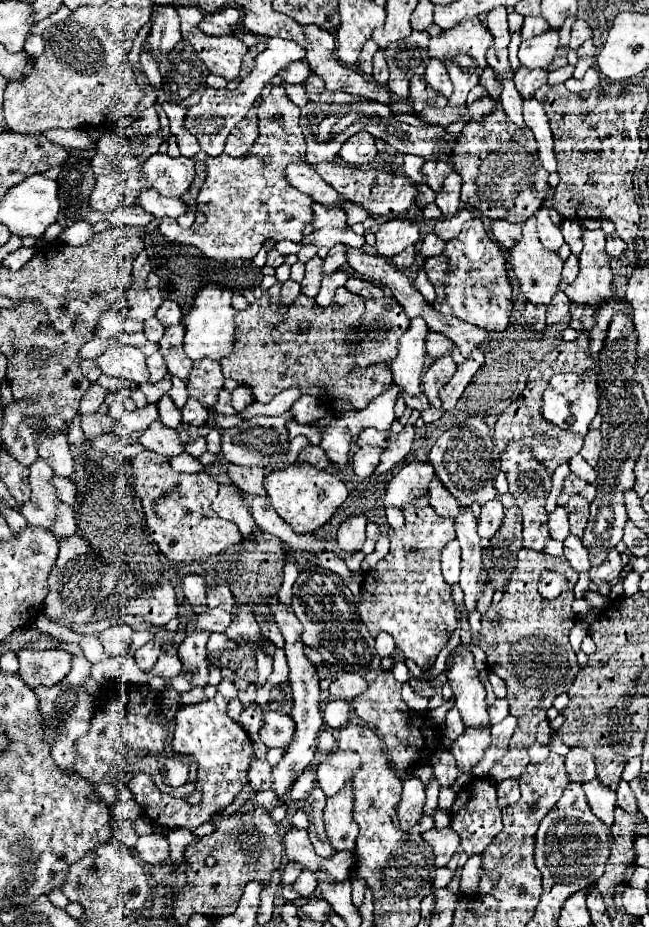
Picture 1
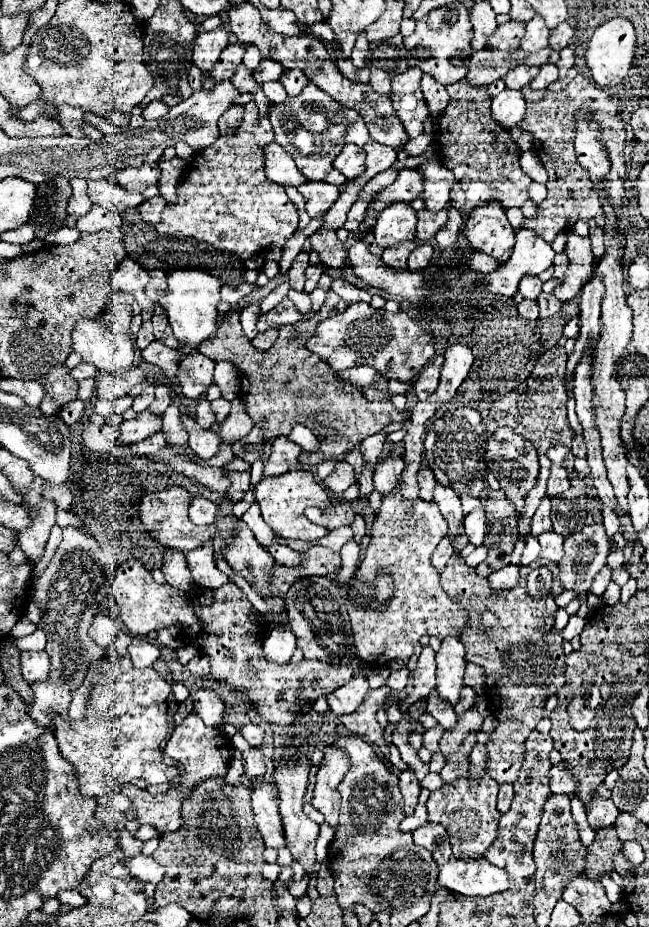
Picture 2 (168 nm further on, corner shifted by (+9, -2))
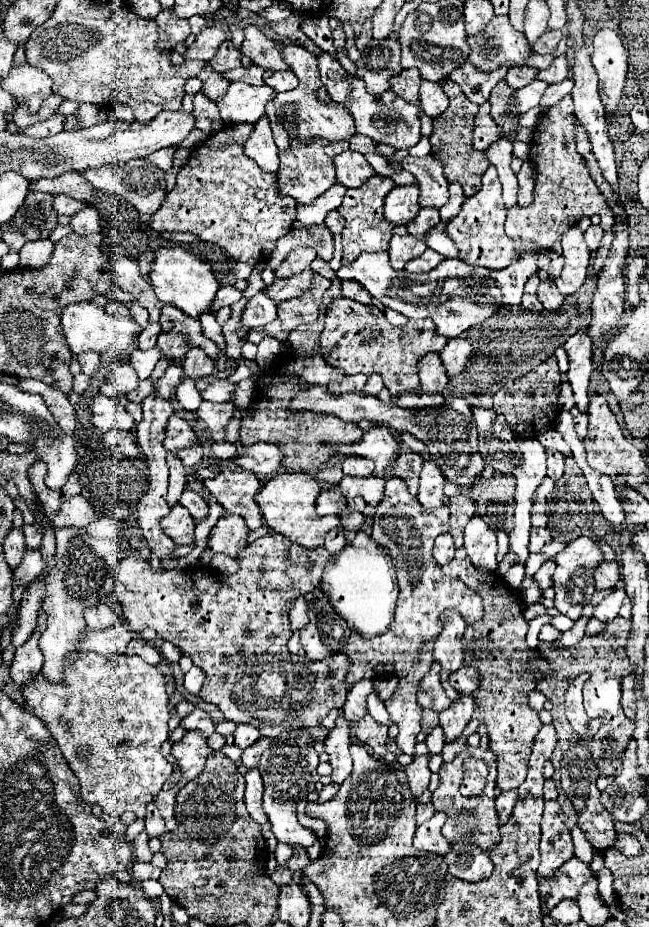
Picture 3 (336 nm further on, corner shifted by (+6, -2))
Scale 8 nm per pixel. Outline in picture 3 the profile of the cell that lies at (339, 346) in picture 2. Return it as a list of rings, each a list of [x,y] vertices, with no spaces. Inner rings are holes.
[[[338,297],[328,303],[326,309],[326,325],[320,335],[322,357],[330,367],[338,367],[344,375],[354,373],[380,373],[384,379],[384,387],[392,397],[400,397],[404,393],[416,391],[420,385],[418,379],[418,361],[432,351],[442,351],[448,337],[436,331],[432,319],[410,319],[406,325],[390,325],[374,305],[360,305],[356,301],[348,301],[346,297]]]

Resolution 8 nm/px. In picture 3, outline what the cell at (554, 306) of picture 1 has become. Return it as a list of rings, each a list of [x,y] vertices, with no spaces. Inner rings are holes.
[[[546,279],[546,281],[540,283],[536,295],[538,295],[540,303],[544,305],[544,309],[548,309],[548,311],[556,311],[556,309],[562,305],[562,301],[564,301],[564,297],[562,297],[560,291],[556,289],[554,281],[550,281],[550,279]]]

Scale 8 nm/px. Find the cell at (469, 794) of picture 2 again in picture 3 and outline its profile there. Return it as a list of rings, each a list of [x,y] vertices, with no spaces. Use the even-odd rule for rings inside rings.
[[[468,747],[466,751],[458,753],[454,757],[454,761],[442,763],[442,767],[438,771],[438,777],[440,777],[440,785],[432,793],[432,803],[434,803],[436,811],[446,811],[446,815],[448,815],[446,823],[442,827],[442,835],[450,843],[460,841],[460,839],[468,839],[468,841],[480,845],[482,849],[492,851],[496,847],[496,843],[500,843],[500,825],[498,825],[498,815],[496,815],[496,809],[494,809],[494,799],[496,799],[496,755],[490,749],[472,749],[472,747]],[[468,755],[482,757],[484,763],[488,763],[488,783],[482,789],[482,793],[476,795],[476,797],[462,797],[460,791],[458,791],[460,783],[462,783],[462,775],[464,775],[462,763]]]

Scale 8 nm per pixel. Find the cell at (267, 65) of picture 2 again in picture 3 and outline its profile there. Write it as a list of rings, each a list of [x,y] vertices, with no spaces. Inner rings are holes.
[[[250,65],[250,67],[238,67],[232,71],[224,73],[224,79],[228,81],[242,81],[248,85],[262,85],[264,83],[264,69],[258,65]]]

